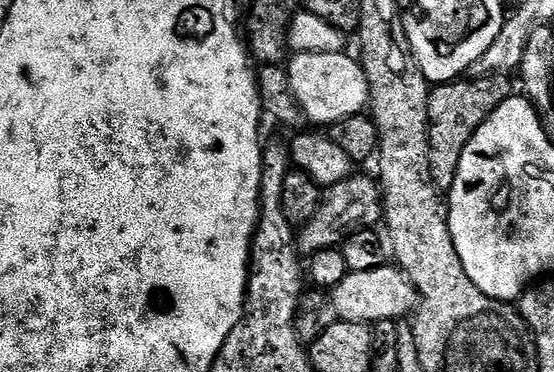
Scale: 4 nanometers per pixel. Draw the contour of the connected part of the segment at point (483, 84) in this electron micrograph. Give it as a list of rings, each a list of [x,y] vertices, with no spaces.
[[[504,75],[469,79],[438,83],[429,93],[429,157],[433,181],[442,190],[452,188],[463,152],[479,126],[483,126],[490,114],[511,96],[509,80]]]

